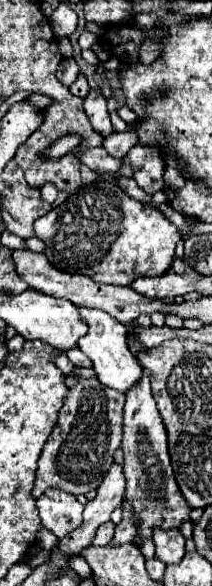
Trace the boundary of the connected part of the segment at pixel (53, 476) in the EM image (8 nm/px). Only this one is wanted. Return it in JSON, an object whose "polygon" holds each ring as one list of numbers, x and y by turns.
{"polygon":[[80,379,74,387,70,387,64,407,58,413,56,427,38,459,32,489,34,499,38,499,48,487,58,487,72,495,86,495,88,491,98,489,114,463,114,451,122,441,122,407,124,395,100,385,98,379]]}

